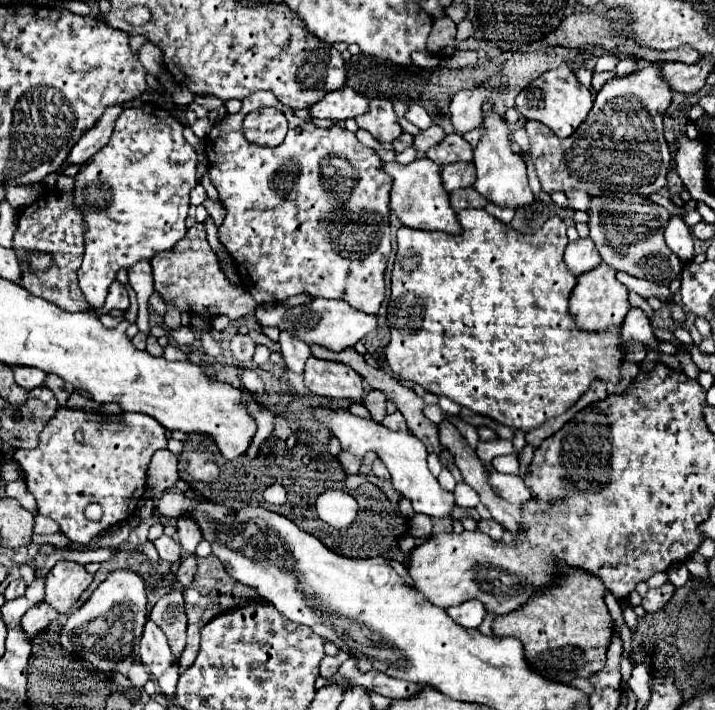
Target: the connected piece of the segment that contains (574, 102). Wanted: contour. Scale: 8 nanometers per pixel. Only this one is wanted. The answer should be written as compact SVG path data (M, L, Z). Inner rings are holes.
M563 64L559 68L553 68L541 74L529 86L525 86L515 98L515 108L527 120L537 120L549 126L559 138L569 138L579 128L579 124L585 120L589 110L593 108L593 94L591 90L581 86L573 70Z

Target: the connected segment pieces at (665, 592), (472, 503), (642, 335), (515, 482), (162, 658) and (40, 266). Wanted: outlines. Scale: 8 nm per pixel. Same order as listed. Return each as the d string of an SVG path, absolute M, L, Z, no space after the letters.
M671 582L663 584L661 588L649 590L647 596L643 598L643 608L645 608L647 612L657 612L657 610L661 610L661 608L669 602L669 598L671 598L673 594L675 594L675 586L673 586Z
M467 484L455 486L455 508L475 508L479 504L477 494Z
M631 308L625 322L623 322L623 332L621 332L621 342L641 342L643 346L647 346L649 350L657 348L657 338L653 336L651 324L647 320L647 316L639 310L639 308Z
M485 466L485 470L489 474L489 484L495 490L495 494L499 494L499 498L503 498L511 504L517 504L517 506L529 502L531 492L529 492L529 488L525 486L525 480L523 480L526 475L521 478L521 476L501 474L497 470L491 470L489 466Z
M151 620L145 624L143 636L139 640L139 655L141 663L152 674L163 674L173 664L167 638Z
M29 254L29 262L31 262L33 270L45 270L45 268L49 268L51 258L49 258L49 254Z

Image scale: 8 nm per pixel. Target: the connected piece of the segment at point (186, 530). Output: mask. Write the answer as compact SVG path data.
M179 518L177 520L177 536L179 536L179 542L183 546L185 552L193 554L197 544L201 542L201 530L197 526L197 522L193 518Z

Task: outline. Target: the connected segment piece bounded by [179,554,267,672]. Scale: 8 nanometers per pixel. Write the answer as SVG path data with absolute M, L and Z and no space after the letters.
M213 554L205 556L205 558L197 558L195 578L183 590L183 596L185 596L185 610L187 610L189 626L187 626L187 646L181 656L181 666L179 666L181 672L185 672L195 662L197 652L199 652L199 632L207 622L211 622L211 618L215 618L217 614L225 614L225 610L237 610L237 606L241 606L245 602L267 602L263 596L257 594L257 590L231 578Z

